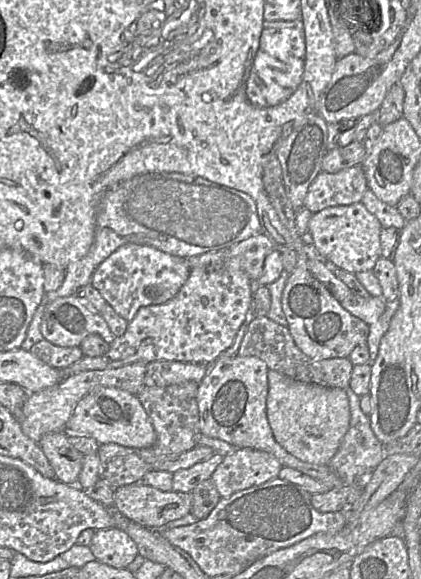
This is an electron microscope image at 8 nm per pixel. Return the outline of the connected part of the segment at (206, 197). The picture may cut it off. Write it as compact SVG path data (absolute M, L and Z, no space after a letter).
M175 172L147 173L125 180L101 197L97 210L94 242L90 250L83 258L67 267L61 286L56 291L46 294L33 315L21 348L29 351L34 344L43 339L40 325L49 302L60 297L74 295L80 287L91 283L92 276L101 262L124 244L148 245L174 256L191 258L232 247L259 233L262 233L262 227L256 202L245 192L220 185L203 177Z

